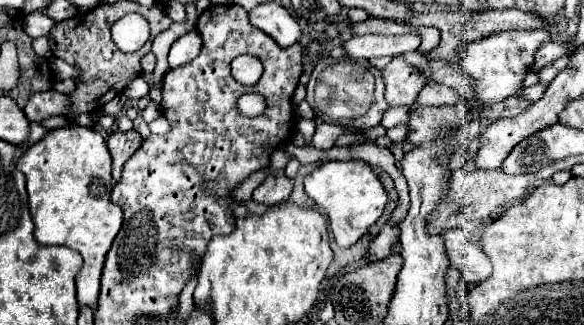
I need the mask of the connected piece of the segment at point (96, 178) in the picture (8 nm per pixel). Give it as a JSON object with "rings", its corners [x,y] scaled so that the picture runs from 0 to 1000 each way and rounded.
{"rings":[[[110,388],[96,400],[82,400],[79,418],[45,455],[27,498],[27,517],[45,542],[45,585],[48,585],[48,634],[58,677],[58,732],[68,751],[103,751],[123,769],[134,769],[144,794],[144,818],[130,849],[130,923],[137,942],[164,948],[164,898],[171,898],[171,825],[178,818],[178,775],[192,757],[205,689],[209,652],[202,628],[188,622],[188,468],[182,455],[178,425],[144,388]]]}

